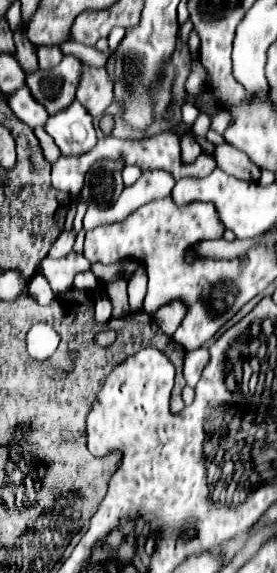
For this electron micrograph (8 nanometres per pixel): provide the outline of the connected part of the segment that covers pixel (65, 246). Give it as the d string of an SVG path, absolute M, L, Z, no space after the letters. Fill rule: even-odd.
M64 231L58 239L56 239L56 243L54 243L54 247L50 249L50 257L64 257L64 255L68 255L70 251L72 251L72 247L74 247L74 241L76 241L76 233L74 231Z

